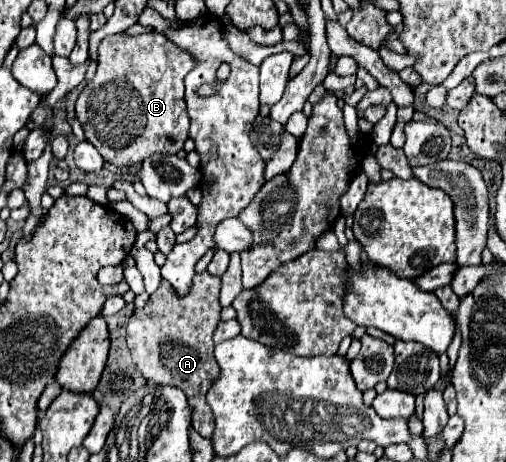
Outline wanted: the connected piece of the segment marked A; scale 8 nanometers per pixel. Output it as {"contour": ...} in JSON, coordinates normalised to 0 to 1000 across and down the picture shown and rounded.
{"contour":[[[399,587],[383,595],[368,643],[352,643],[352,634],[340,630],[340,617],[320,604],[312,630],[296,639],[292,660],[269,669],[249,708],[253,755],[265,790],[292,825],[352,838],[368,851],[379,885],[379,924],[399,946],[419,946],[423,933],[423,894],[415,894],[415,877],[407,877],[407,851],[431,820],[419,721],[435,699],[435,673],[435,604],[411,587]]]}

